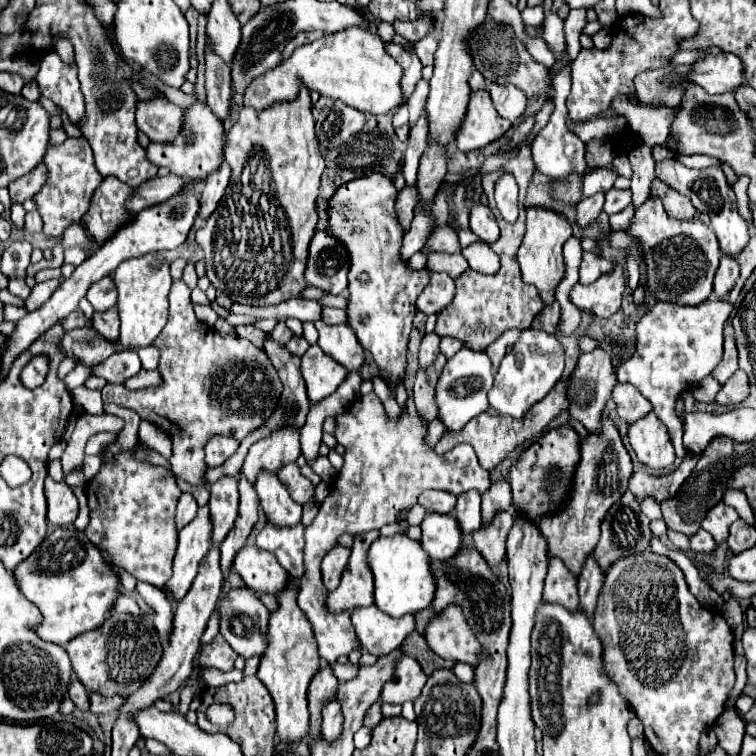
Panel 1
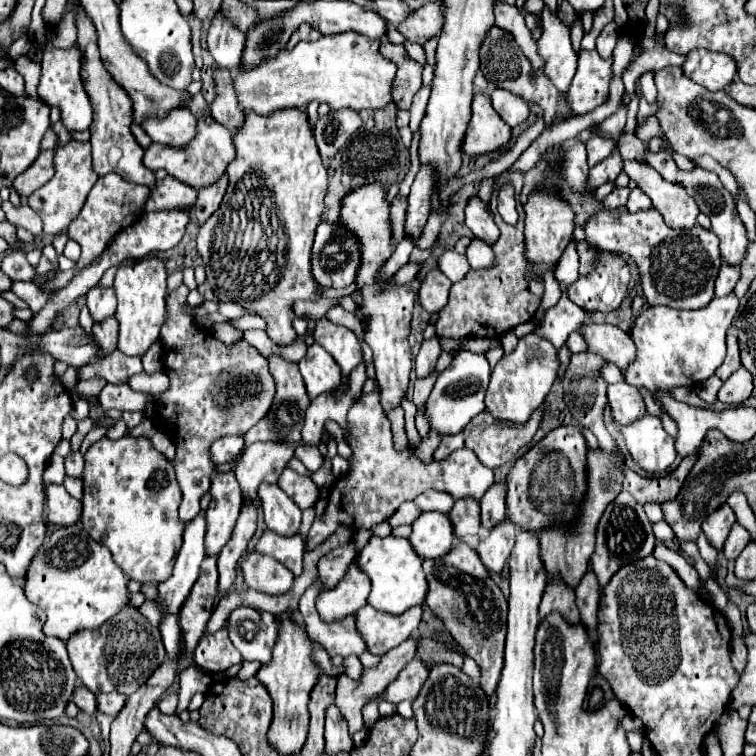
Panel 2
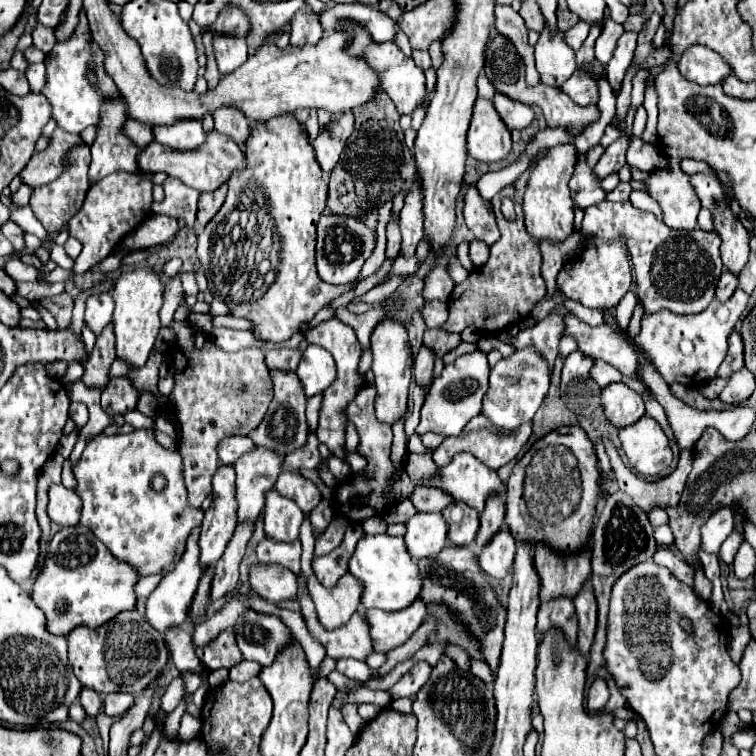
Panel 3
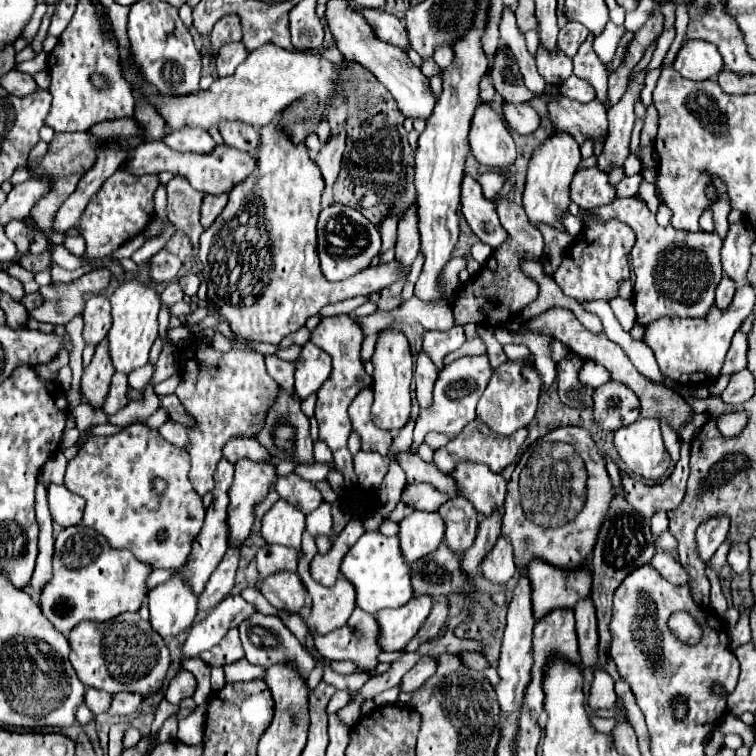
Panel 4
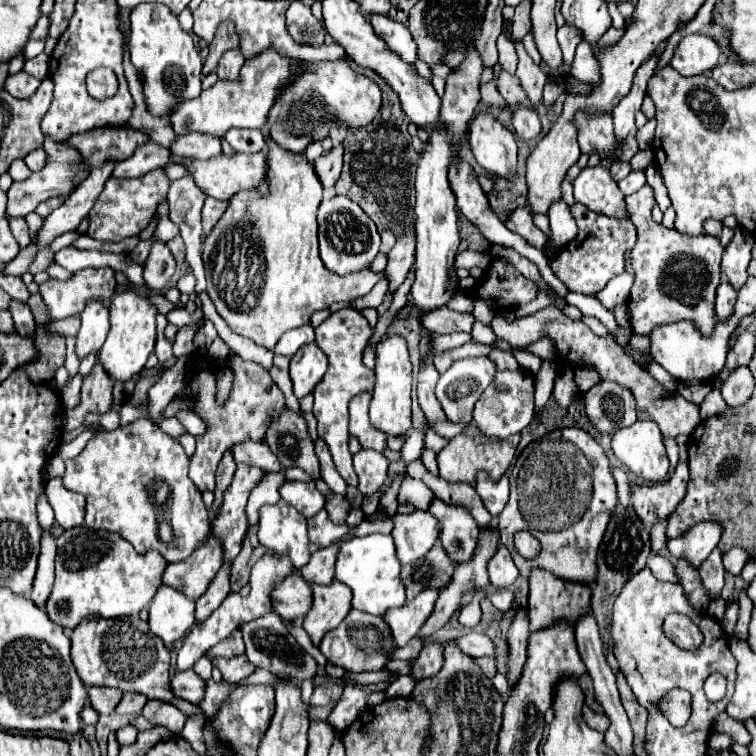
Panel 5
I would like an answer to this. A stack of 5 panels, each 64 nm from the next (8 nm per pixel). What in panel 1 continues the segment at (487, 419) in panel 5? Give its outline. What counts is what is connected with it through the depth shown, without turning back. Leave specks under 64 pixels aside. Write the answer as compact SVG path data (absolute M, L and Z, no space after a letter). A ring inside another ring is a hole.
M536 328L524 330L518 342L514 344L512 352L508 352L500 362L500 368L494 376L494 386L488 392L490 408L504 416L524 418L524 414L556 386L556 382L562 376L562 370L564 370L564 350L556 336Z

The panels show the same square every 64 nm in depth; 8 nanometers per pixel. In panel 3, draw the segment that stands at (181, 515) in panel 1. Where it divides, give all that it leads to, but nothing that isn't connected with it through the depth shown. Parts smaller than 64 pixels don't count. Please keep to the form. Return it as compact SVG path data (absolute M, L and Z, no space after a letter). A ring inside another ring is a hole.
M172 322L170 328L174 328L174 332L178 334L178 348L176 352L172 352L176 384L170 394L170 398L174 400L176 422L180 424L180 430L182 430L178 450L184 458L184 478L188 486L188 500L192 506L200 508L202 500L212 492L212 474L216 472L218 444L232 434L246 436L262 422L268 410L268 402L272 398L272 378L264 364L264 354L258 348L248 348L240 352L224 352L212 342L208 334L190 328L190 324L186 322ZM118 376L118 378L112 378L102 392L102 410L108 416L126 414L128 410L136 408L136 400L138 400L138 392L130 384L130 380L124 376Z

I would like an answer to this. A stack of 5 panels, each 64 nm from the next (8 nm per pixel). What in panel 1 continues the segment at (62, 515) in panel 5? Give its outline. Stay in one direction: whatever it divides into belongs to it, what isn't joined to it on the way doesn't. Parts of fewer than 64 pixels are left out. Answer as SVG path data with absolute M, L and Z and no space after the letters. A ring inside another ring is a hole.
M46 478L46 500L48 500L48 522L56 526L70 526L78 516L78 500L72 494L70 486L64 482L54 482Z

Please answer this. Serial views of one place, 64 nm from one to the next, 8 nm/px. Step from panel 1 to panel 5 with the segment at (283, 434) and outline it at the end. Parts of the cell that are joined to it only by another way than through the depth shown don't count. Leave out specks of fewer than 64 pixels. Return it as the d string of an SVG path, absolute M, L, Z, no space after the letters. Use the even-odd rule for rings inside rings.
M238 464L234 480L224 492L222 506L220 510L216 510L212 518L212 534L214 538L218 536L218 542L222 544L224 563L231 563L242 548L242 540L246 534L244 506L246 506L250 490L256 486L262 474L264 470L256 466Z

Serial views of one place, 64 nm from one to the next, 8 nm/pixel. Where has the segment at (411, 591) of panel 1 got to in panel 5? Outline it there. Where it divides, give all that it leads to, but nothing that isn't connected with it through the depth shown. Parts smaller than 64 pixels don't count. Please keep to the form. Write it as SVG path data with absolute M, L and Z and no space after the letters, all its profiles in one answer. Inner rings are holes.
M370 534L342 542L336 560L336 580L352 588L352 608L368 614L386 614L390 608L400 608L406 602L404 584L400 580L400 562L396 558L392 536Z

